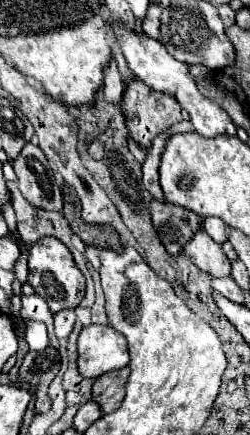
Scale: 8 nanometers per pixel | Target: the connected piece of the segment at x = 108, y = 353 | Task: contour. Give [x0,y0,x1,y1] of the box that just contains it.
[77,325,129,379]

